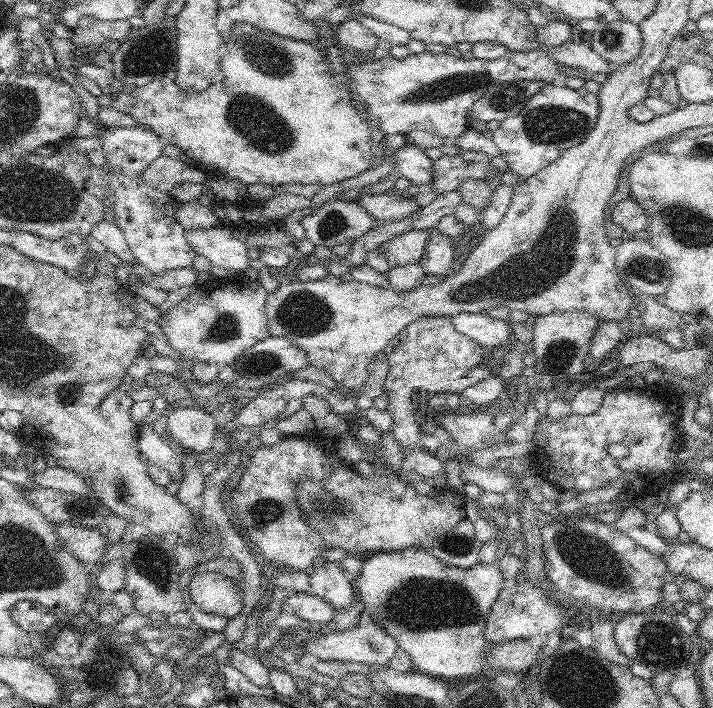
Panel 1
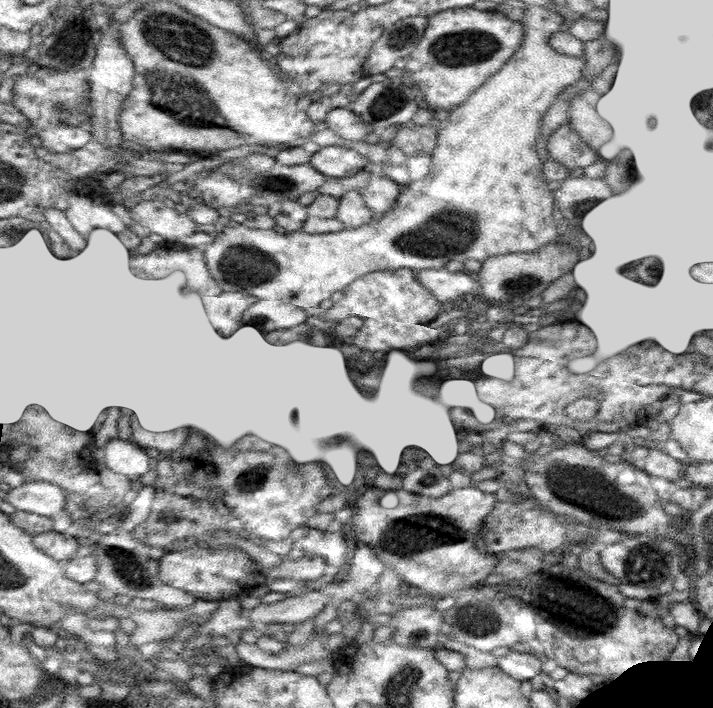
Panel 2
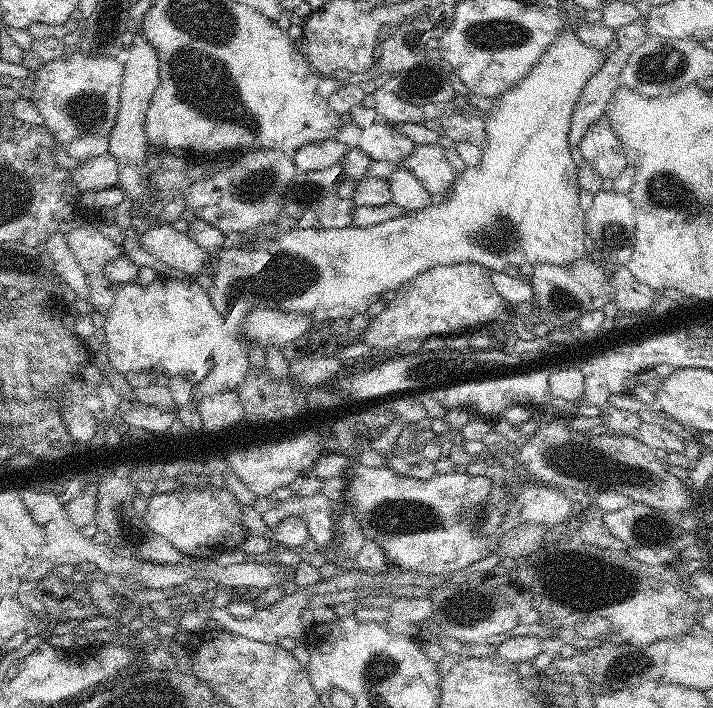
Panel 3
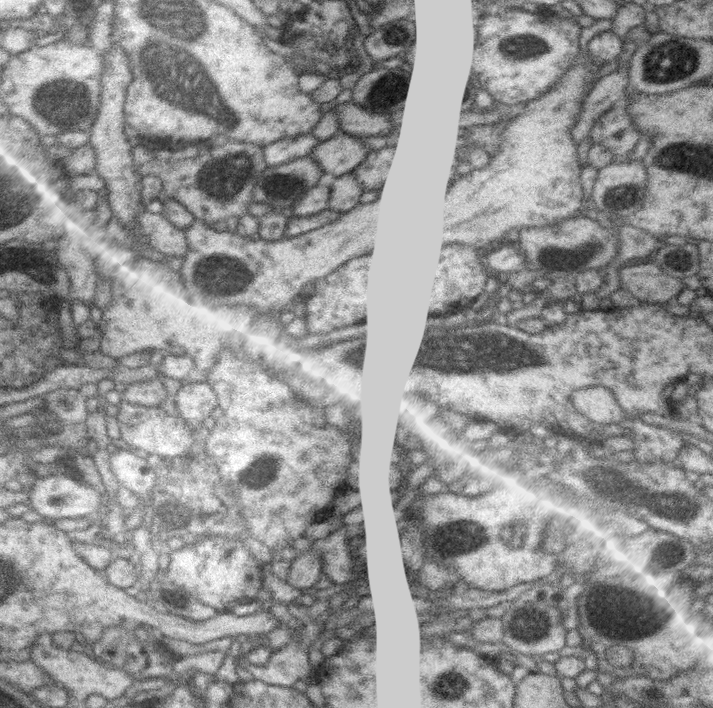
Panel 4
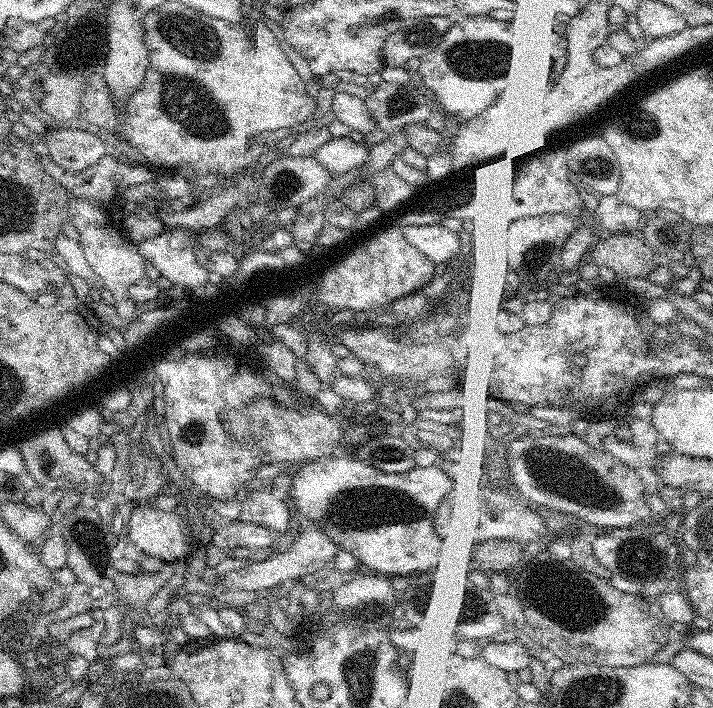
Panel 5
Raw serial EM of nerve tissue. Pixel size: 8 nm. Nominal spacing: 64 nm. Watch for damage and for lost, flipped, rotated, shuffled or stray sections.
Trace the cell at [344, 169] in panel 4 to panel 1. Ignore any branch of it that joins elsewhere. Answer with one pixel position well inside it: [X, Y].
[384, 208]

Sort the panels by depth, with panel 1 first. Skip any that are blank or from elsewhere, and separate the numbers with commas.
1, 5, 2, 3, 4

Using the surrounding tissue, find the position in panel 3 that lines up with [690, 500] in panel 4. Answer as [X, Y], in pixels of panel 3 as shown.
[663, 477]

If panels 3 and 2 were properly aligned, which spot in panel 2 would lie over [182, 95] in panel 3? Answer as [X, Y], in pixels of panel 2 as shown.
[159, 104]

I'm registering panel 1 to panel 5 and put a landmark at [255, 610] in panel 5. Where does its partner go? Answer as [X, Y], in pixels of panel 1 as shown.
[305, 679]

